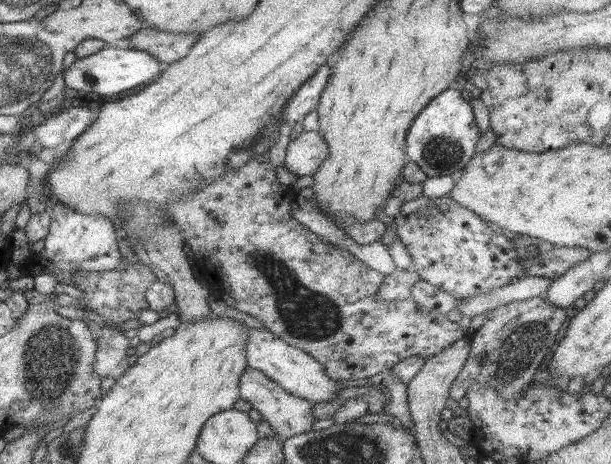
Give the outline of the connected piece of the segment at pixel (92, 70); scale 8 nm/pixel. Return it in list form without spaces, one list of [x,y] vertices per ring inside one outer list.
[[[108,46],[98,51],[97,54],[77,59],[64,71],[64,80],[70,93],[94,92],[101,96],[113,97],[139,85],[151,85],[162,75],[164,67],[166,66],[154,60],[154,57],[146,52]]]

